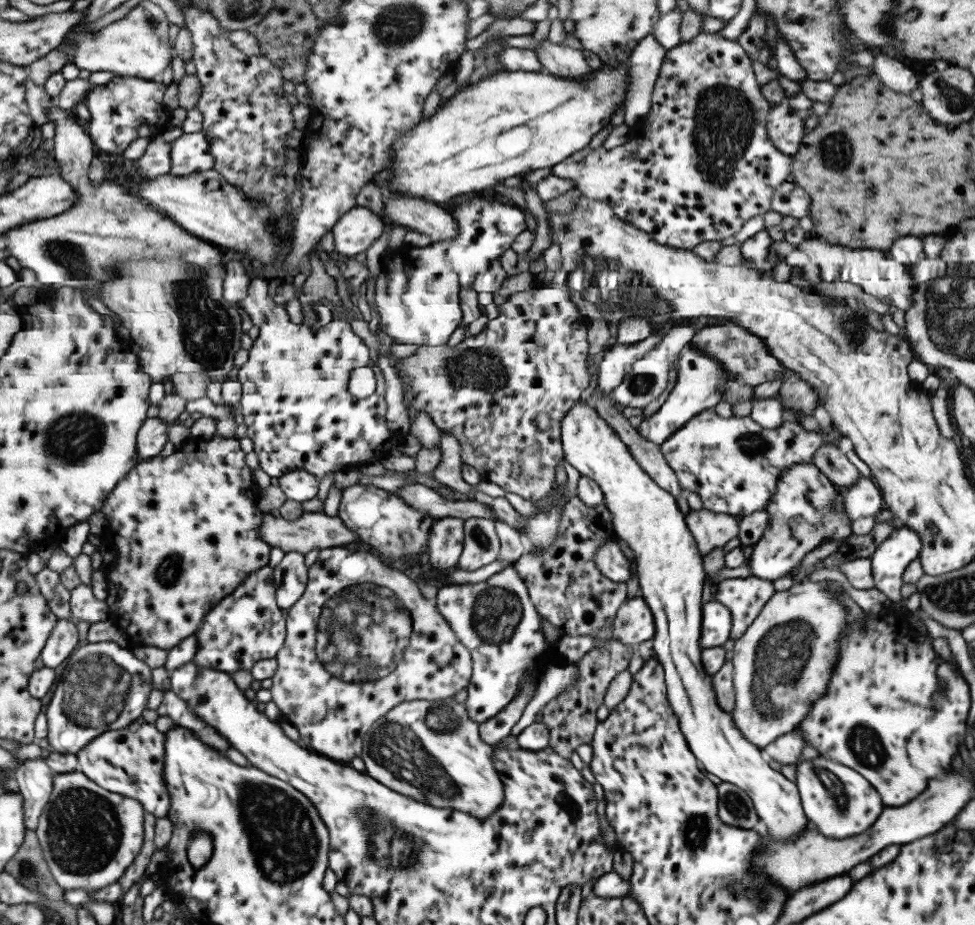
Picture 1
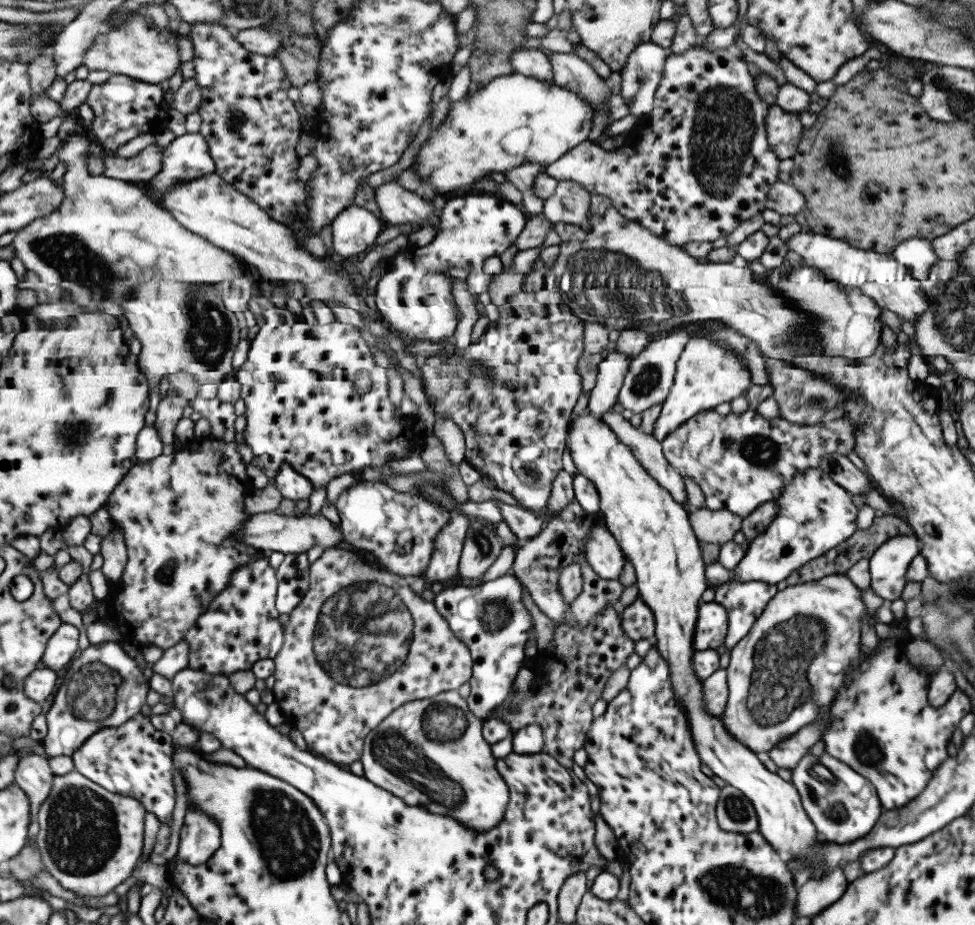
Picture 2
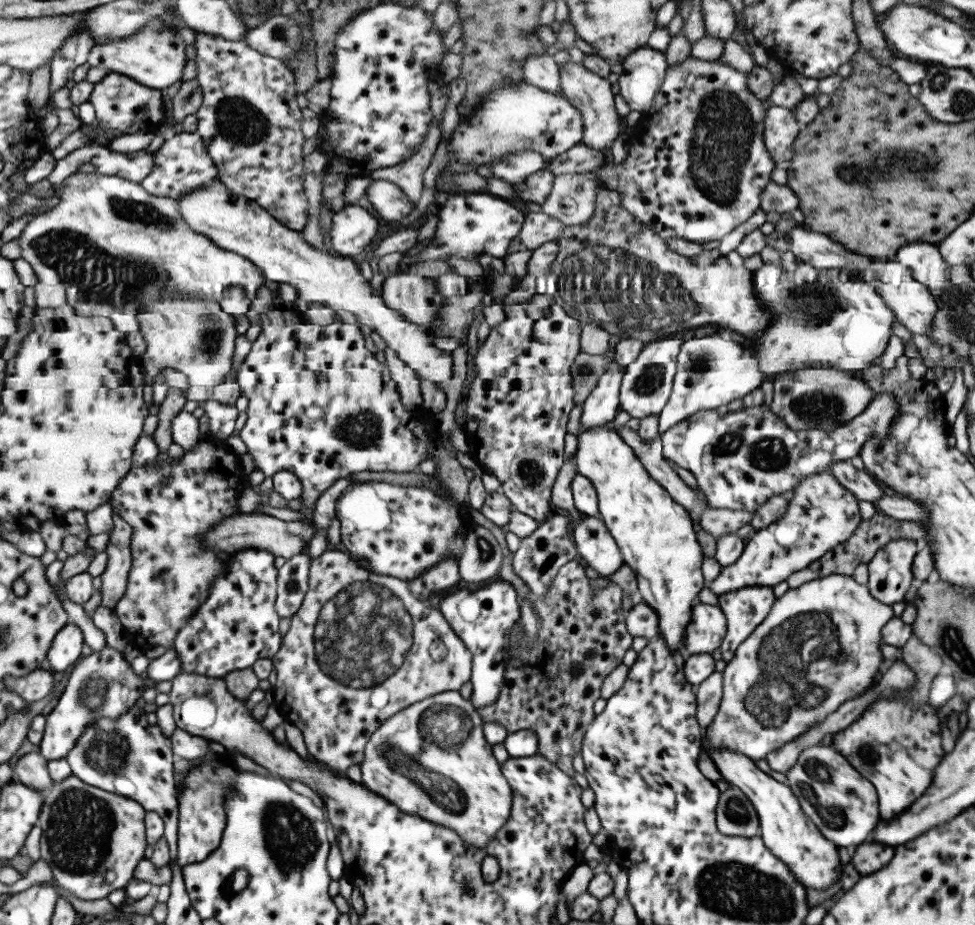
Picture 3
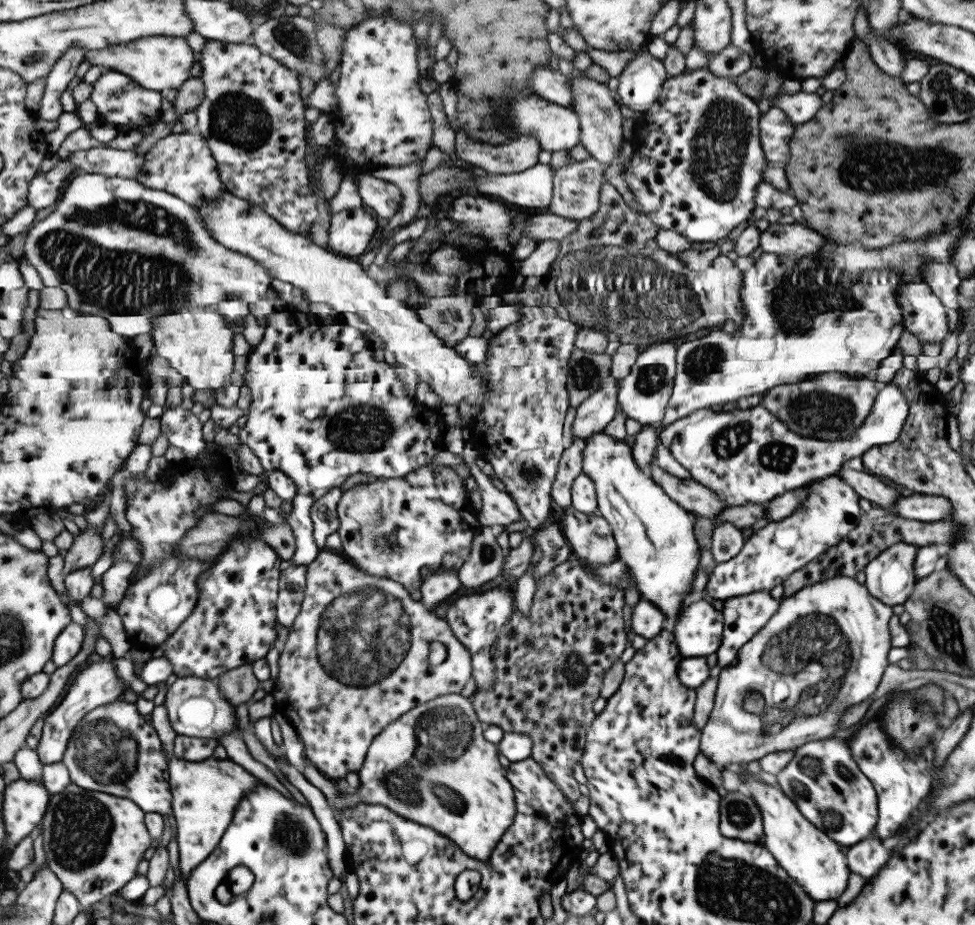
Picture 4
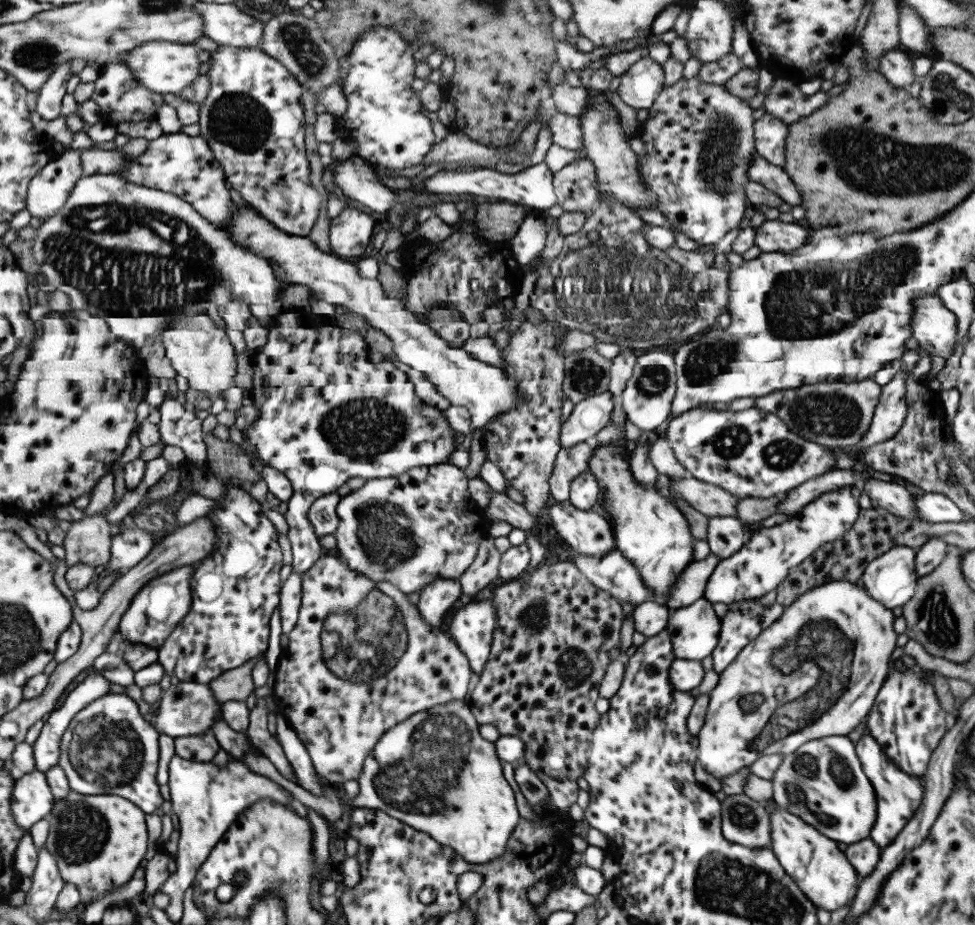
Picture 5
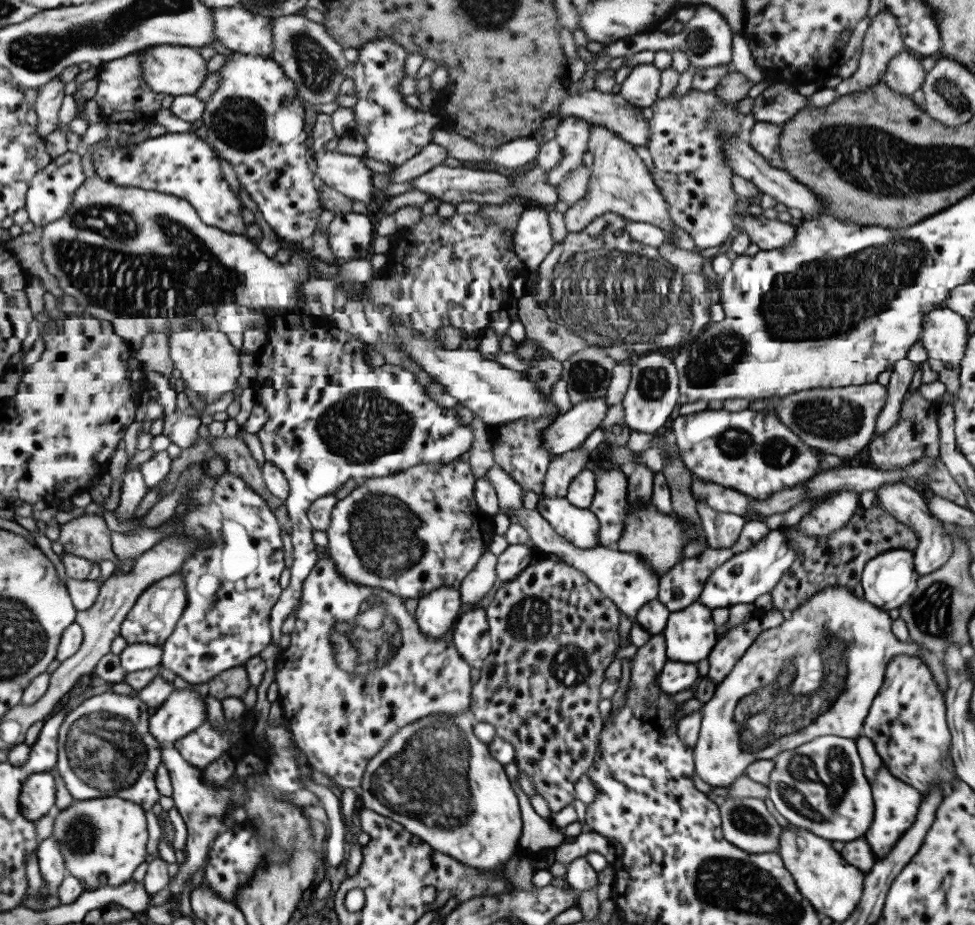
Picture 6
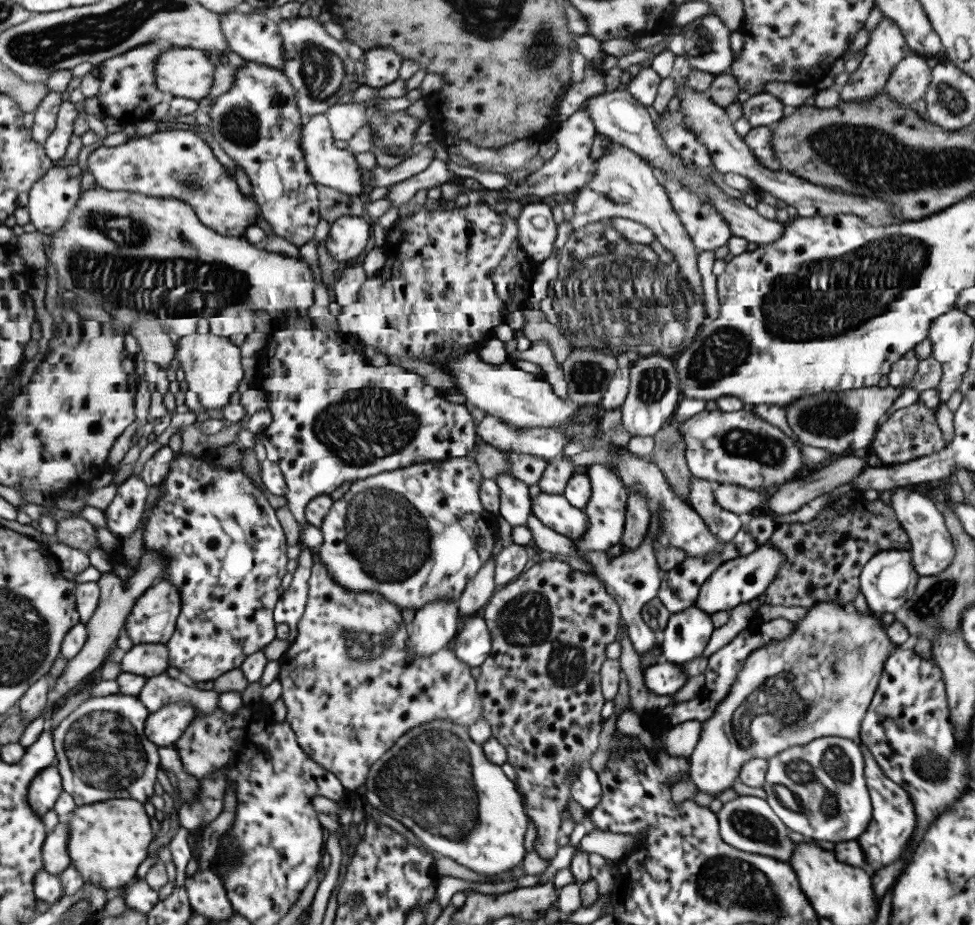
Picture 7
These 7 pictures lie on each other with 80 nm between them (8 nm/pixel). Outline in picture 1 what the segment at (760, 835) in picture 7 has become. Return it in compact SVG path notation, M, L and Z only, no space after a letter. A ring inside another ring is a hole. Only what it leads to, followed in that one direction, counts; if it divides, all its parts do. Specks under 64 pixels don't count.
M721 781L716 784L717 818L723 825L727 824L741 830L757 829L758 818L750 796L737 785Z

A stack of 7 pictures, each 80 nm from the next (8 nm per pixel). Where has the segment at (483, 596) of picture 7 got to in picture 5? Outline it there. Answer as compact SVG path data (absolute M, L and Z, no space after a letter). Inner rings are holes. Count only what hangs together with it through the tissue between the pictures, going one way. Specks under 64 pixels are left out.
M489 535L478 542L475 556L457 578L463 594L473 596L498 577L498 566L502 554L495 549L493 539Z

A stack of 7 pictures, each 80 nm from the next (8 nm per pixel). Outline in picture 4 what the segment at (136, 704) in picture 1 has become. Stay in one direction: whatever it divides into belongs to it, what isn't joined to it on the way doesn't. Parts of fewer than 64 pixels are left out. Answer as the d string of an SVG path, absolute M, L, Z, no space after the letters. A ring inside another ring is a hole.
M105 655L97 662L86 664L87 667L79 670L75 678L71 680L67 692L59 700L59 703L43 715L42 731L35 748L42 766L59 762L62 759L62 754L68 745L70 736L72 736L73 729L76 728L76 724L85 714L102 704L123 698L123 691L128 686L122 678L117 676L115 663L112 660L114 660L112 655Z

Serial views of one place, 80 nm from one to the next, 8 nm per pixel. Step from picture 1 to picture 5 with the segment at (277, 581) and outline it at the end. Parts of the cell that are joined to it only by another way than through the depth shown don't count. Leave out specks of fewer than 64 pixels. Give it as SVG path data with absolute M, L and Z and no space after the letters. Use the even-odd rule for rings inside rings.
M291 572L285 581L280 583L279 618L283 633L287 634L295 626L301 598L301 577Z

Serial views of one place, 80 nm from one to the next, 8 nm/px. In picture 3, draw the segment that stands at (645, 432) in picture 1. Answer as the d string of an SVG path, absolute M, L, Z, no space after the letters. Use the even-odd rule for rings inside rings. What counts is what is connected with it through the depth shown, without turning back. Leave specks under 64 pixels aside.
M763 263L757 271L752 272L752 285L754 286L754 288L752 288L754 290L754 297L758 298L762 309L770 314L767 327L763 328L763 333L761 333L757 339L722 340L719 335L713 334L703 338L695 338L690 335L689 340L682 342L676 357L676 372L672 380L670 396L657 416L657 430L659 435L668 428L675 426L677 422L685 420L690 414L695 414L699 410L716 409L719 406L727 405L731 400L741 399L751 392L751 390L755 390L755 388L761 389L763 381L772 382L772 378L777 374L787 374L788 372L793 372L793 370L803 370L803 368L832 369L850 373L861 372L861 370L865 370L866 367L870 367L871 364L873 364L873 360L881 357L890 336L893 335L891 326L894 314L885 306L884 301L881 300L881 297L876 293L873 283L863 282L862 278L860 278L856 272L848 272L846 268L814 269L813 266L809 264L798 263L795 270L784 270L781 269L780 264L768 265Z

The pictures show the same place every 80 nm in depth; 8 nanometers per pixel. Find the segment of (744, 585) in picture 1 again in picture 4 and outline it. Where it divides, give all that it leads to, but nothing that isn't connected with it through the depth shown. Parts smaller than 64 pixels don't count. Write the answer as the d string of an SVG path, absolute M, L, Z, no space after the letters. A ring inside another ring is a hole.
M755 591L723 602L720 645L714 652L717 666L723 668L734 660L738 648L745 644L779 608L769 591Z

